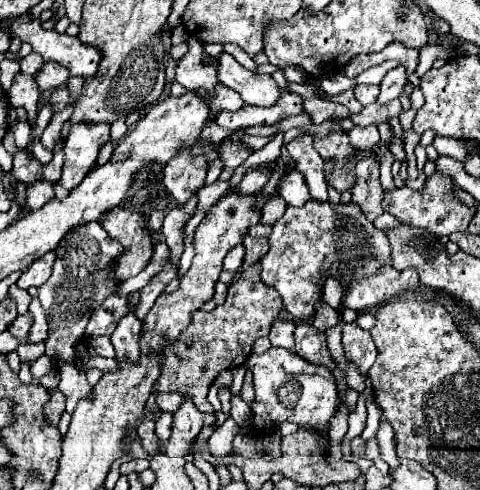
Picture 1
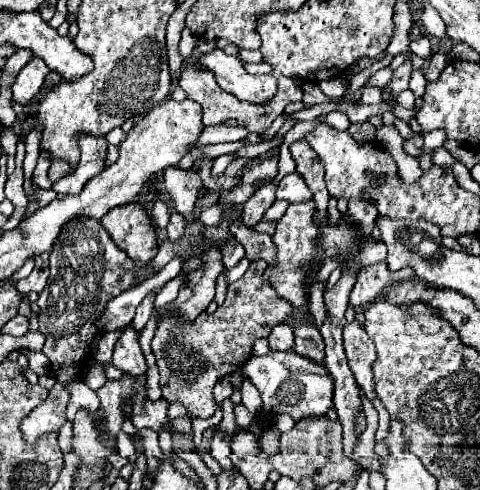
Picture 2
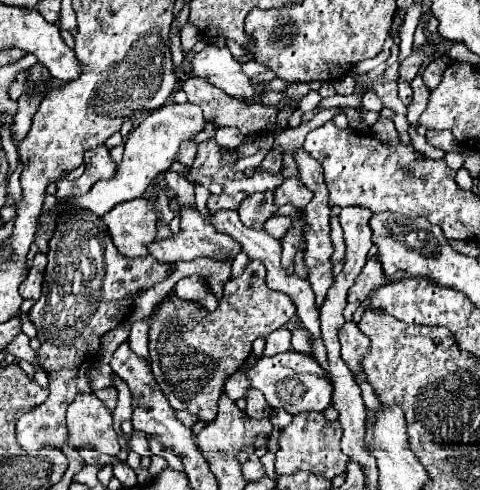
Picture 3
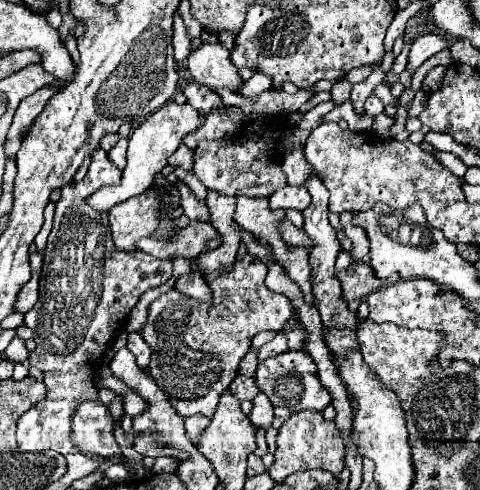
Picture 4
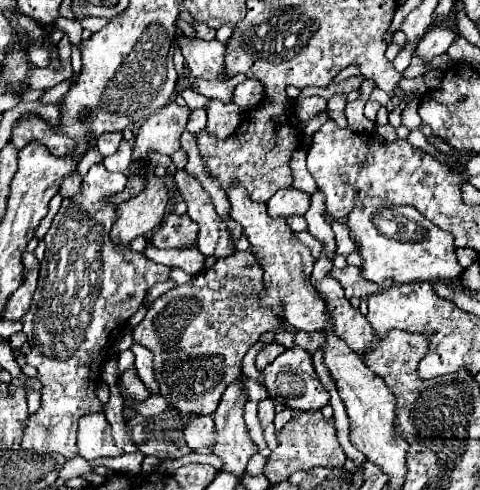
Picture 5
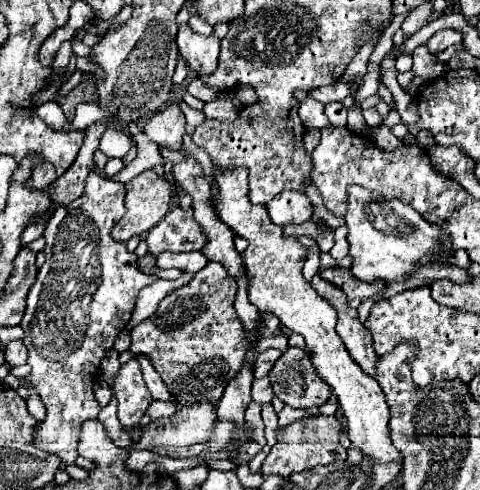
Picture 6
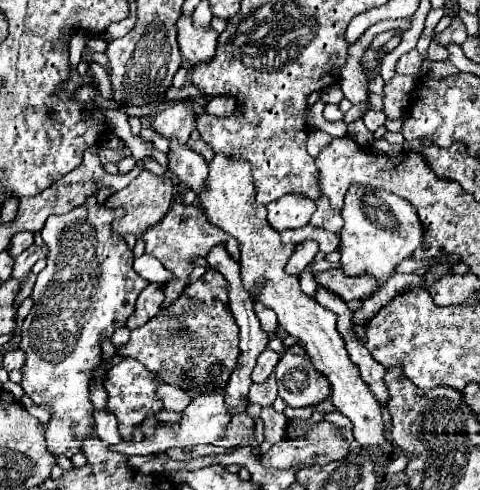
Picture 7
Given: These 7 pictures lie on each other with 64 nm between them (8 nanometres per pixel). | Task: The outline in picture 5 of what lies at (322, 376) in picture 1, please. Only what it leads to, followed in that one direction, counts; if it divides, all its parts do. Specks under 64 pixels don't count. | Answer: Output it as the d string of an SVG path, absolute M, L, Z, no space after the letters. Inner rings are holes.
M298 346L282 352L270 366L266 366L260 380L268 388L268 394L278 394L276 400L294 410L320 410L330 400L328 390L322 386L316 370L314 370L310 354Z

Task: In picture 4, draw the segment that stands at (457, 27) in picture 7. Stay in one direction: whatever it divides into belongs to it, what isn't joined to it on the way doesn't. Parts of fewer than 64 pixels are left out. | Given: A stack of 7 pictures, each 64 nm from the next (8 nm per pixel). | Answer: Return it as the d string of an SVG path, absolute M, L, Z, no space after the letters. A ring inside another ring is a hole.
M426 32L424 36L420 36L410 50L410 60L408 60L408 70L416 72L424 60L428 60L430 56L442 52L444 48L448 48L448 40L438 34L438 32Z

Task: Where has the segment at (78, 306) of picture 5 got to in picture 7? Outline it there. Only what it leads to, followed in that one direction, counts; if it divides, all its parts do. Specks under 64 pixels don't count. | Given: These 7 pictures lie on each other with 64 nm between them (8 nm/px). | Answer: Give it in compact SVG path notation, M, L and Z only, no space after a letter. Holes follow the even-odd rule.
M88 198L86 204L82 204L82 206L74 208L74 210L70 210L70 212L64 214L64 216L50 216L50 218L46 220L44 230L42 230L42 238L44 238L44 242L48 244L50 254L48 254L48 258L46 258L46 268L38 274L38 280L36 280L36 286L34 286L34 292L32 292L34 306L32 306L30 314L26 316L24 324L22 324L20 350L26 354L26 362L24 362L24 366L20 368L20 372L22 372L22 382L20 382L20 386L24 388L24 392L26 392L34 402L38 402L38 404L44 402L44 404L50 404L50 406L54 408L54 418L52 418L52 420L48 422L48 426L46 426L46 442L48 442L48 450L50 450L52 454L56 454L56 456L58 456L58 454L64 454L66 458L72 458L72 456L78 454L78 452L82 450L82 442L94 432L94 418L92 418L92 410L94 410L94 406L90 404L90 398L88 398L88 384L90 384L90 380L92 380L92 370L94 370L94 368L100 364L100 360L102 360L100 340L110 338L112 332L114 332L116 328L126 326L126 320L128 320L128 318L132 316L132 312L134 312L138 294L148 286L148 282L146 282L144 278L140 278L140 276L134 272L134 268L132 268L134 256L132 256L130 248L126 246L124 238L116 236L116 234L112 232L112 228L110 228L112 220L118 218L120 214L124 214L124 212L122 212L122 210L108 210L104 204L100 206L96 198Z

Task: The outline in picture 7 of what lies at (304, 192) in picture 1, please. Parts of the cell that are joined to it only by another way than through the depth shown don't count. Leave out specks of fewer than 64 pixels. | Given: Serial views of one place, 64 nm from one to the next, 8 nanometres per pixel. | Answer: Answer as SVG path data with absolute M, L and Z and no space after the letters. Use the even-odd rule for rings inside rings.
M288 194L280 200L266 206L268 208L268 224L276 228L278 232L288 228L300 228L306 226L312 212L316 210L316 204L312 200L306 200L304 196Z

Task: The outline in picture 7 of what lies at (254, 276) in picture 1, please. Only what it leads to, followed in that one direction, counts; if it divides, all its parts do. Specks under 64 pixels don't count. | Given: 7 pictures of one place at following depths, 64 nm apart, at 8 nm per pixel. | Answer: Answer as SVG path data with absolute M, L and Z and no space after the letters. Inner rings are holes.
M210 268L206 276L188 284L186 292L172 306L168 306L166 310L160 310L160 314L154 316L150 322L132 330L128 344L120 346L116 350L116 354L142 362L150 372L160 374L164 378L164 382L178 384L190 392L210 392L210 390L226 388L228 378L240 356L238 326L234 322L234 316L226 308L226 304L228 304L226 286L228 286L228 282L224 280L224 276Z

